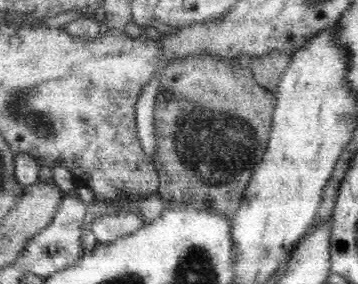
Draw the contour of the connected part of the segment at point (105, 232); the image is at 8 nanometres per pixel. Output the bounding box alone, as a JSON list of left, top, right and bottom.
[82,212,146,243]

